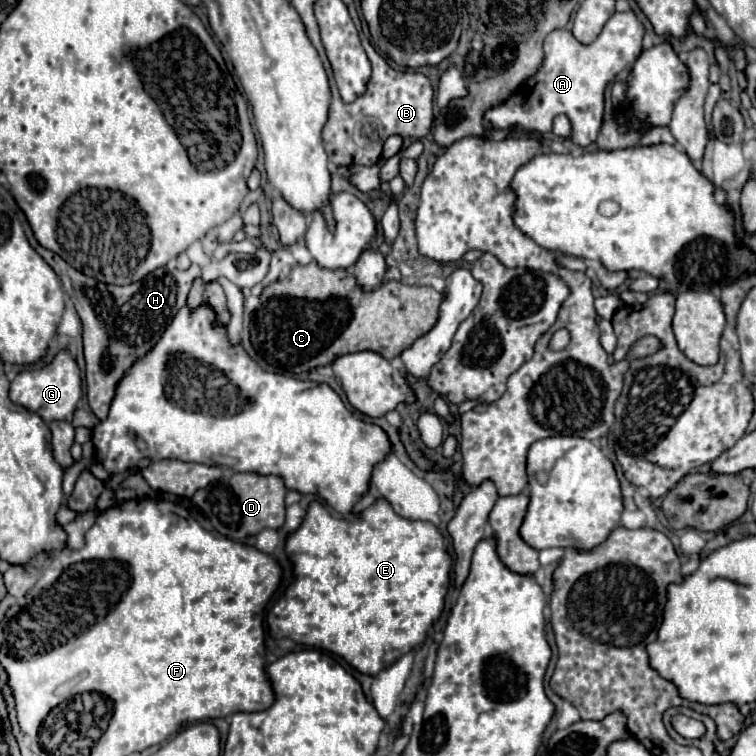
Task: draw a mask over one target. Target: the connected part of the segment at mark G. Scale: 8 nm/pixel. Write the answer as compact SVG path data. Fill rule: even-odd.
M64 349L46 367L36 369L36 371L18 373L10 385L10 399L14 403L24 405L26 409L38 413L44 421L72 421L76 403L82 397L80 385L82 385L80 367L78 367L76 359L70 355L70 351Z

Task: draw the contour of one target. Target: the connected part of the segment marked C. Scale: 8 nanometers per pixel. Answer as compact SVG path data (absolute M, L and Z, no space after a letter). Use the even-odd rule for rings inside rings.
M316 261L298 265L286 279L270 283L260 295L260 307L254 313L252 345L276 371L300 375L320 365L330 365L336 357L356 351L376 351L388 361L414 345L438 321L444 293L426 285L404 285L400 281L382 283L374 291L364 291L356 277L346 269L322 269Z

